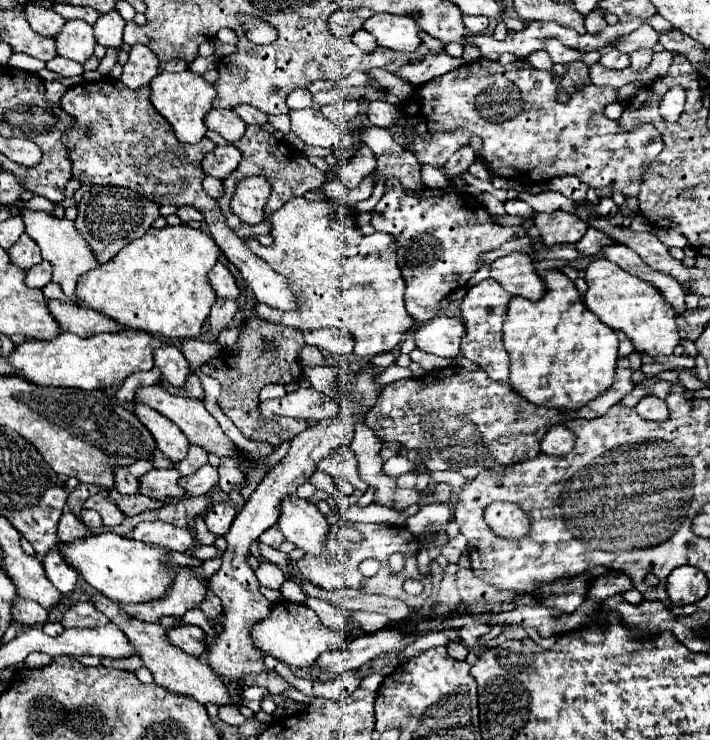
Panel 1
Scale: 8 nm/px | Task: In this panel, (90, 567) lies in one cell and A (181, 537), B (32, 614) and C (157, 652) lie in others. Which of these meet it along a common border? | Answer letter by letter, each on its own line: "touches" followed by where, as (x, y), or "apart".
A: touches (149, 544)
B: apart
C: touches (108, 597)

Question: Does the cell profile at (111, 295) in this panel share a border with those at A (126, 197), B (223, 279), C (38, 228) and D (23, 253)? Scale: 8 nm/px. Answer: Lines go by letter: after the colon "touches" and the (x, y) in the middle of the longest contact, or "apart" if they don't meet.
A: touches (125, 245)
B: touches (209, 282)
C: touches (77, 280)
D: apart

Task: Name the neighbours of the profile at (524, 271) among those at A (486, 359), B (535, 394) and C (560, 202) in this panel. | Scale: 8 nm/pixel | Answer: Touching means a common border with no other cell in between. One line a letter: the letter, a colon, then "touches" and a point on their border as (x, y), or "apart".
A: touches (501, 286)
B: touches (543, 283)
C: apart

